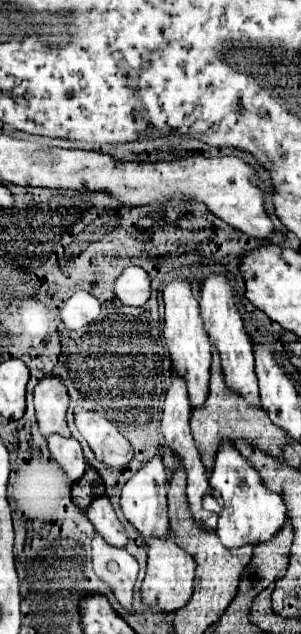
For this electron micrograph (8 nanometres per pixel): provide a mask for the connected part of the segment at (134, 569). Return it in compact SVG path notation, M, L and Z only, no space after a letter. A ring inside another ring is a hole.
M100 534L92 540L92 562L94 572L112 586L122 606L132 604L132 590L138 576L138 562L124 548L114 548Z

